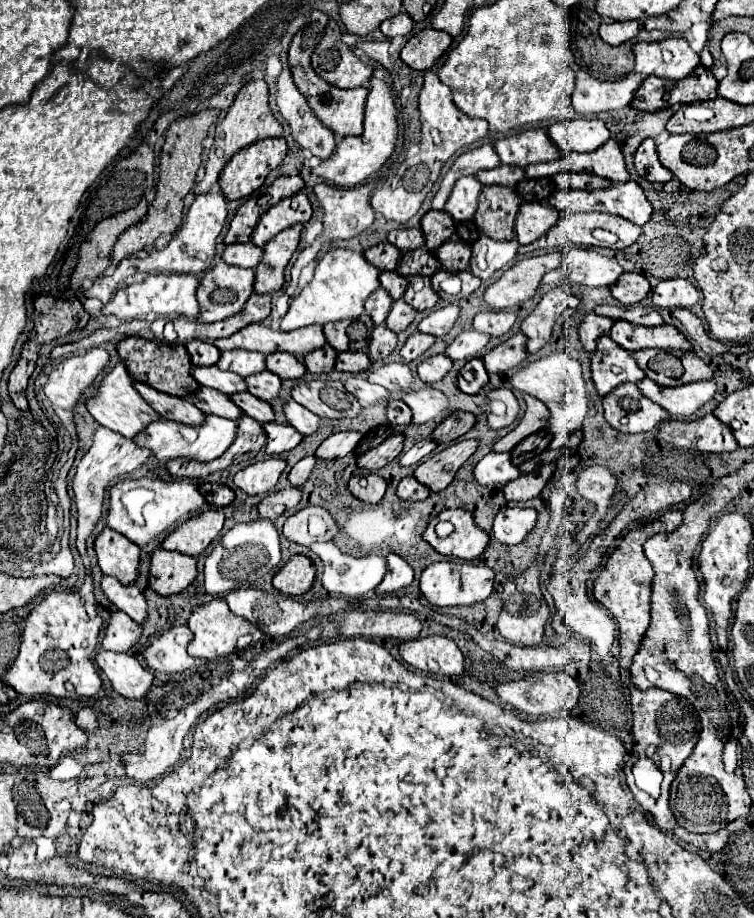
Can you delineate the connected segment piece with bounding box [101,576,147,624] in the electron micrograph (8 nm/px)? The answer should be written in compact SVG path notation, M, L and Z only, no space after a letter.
M103 576L101 580L101 588L105 592L105 596L125 614L129 614L137 624L143 624L147 620L147 600L143 596L143 592L131 584L131 586L123 586L117 578L111 576Z

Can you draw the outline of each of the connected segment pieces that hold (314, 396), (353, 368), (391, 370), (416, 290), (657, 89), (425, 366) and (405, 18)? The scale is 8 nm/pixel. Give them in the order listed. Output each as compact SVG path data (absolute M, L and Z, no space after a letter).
M303 382L299 386L293 388L291 396L295 402L303 404L305 408L309 408L313 414L317 414L319 418L345 418L347 412L339 412L331 406L327 406L321 398L319 398L319 390L323 388L321 382Z
M341 352L335 362L335 370L339 372L367 372L371 368L371 360L365 352Z
M393 362L393 364L385 364L377 370L371 370L367 380L373 384L379 384L379 386L385 386L389 392L407 392L413 382L413 376L411 376L411 370L407 364Z
M411 276L409 278L409 288L407 288L403 300L409 306L413 306L415 310L423 312L423 310L431 310L437 304L439 296L431 286L429 276Z
M649 76L645 78L645 82L641 84L641 88L637 88L635 92L635 100L631 102L633 108L637 110L645 110L645 112L657 112L661 108L665 108L665 100L663 94L667 88L671 88L673 82L665 80L665 78L657 78L657 76Z
M435 354L419 364L417 374L423 382L433 384L433 382L439 382L451 370L451 366L453 366L453 360L447 354Z
M401 12L393 18L387 18L383 24L381 24L381 32L387 36L387 38L393 38L393 36L407 36L411 34L413 30L413 20L409 14Z

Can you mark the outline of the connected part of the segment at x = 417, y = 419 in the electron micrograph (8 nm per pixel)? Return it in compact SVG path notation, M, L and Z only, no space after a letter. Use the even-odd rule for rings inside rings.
M425 386L417 392L407 392L403 394L403 400L409 404L409 408L413 408L413 424L423 424L427 420L433 420L449 406L447 396L431 386Z

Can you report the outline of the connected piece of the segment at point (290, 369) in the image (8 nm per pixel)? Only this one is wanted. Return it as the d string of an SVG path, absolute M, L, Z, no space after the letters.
M275 352L267 356L267 370L277 374L281 380L299 380L307 368L301 358L287 354L287 352Z

